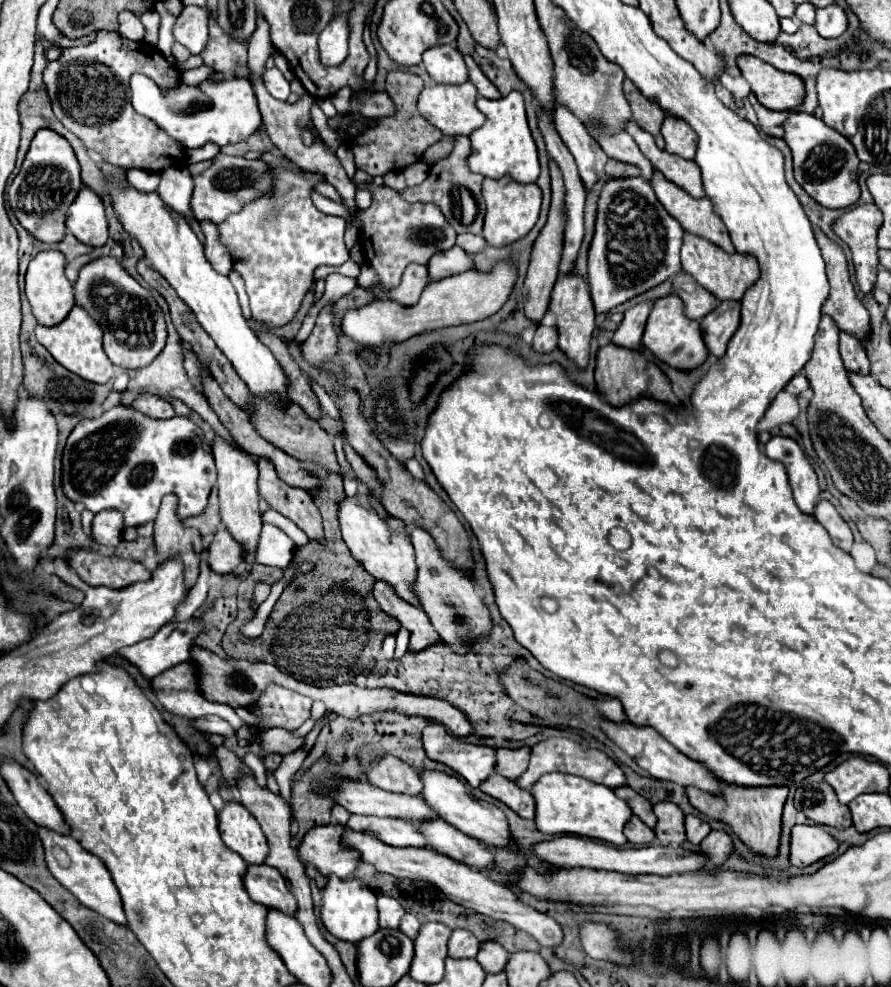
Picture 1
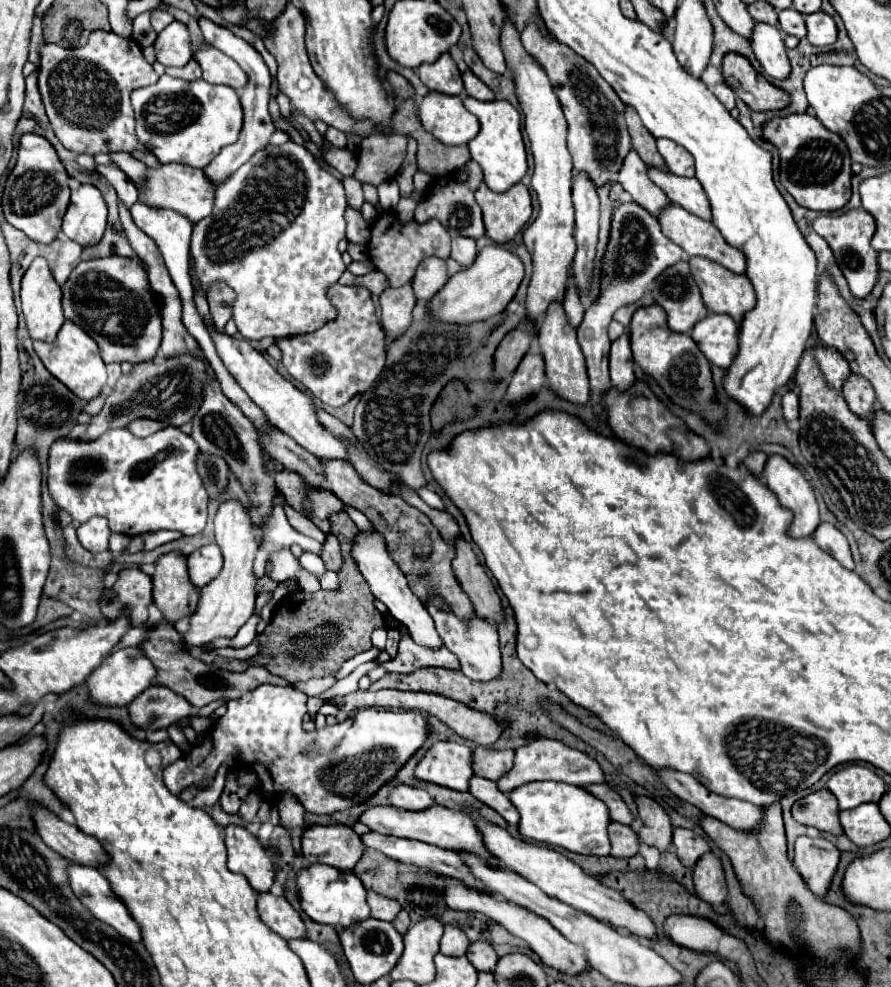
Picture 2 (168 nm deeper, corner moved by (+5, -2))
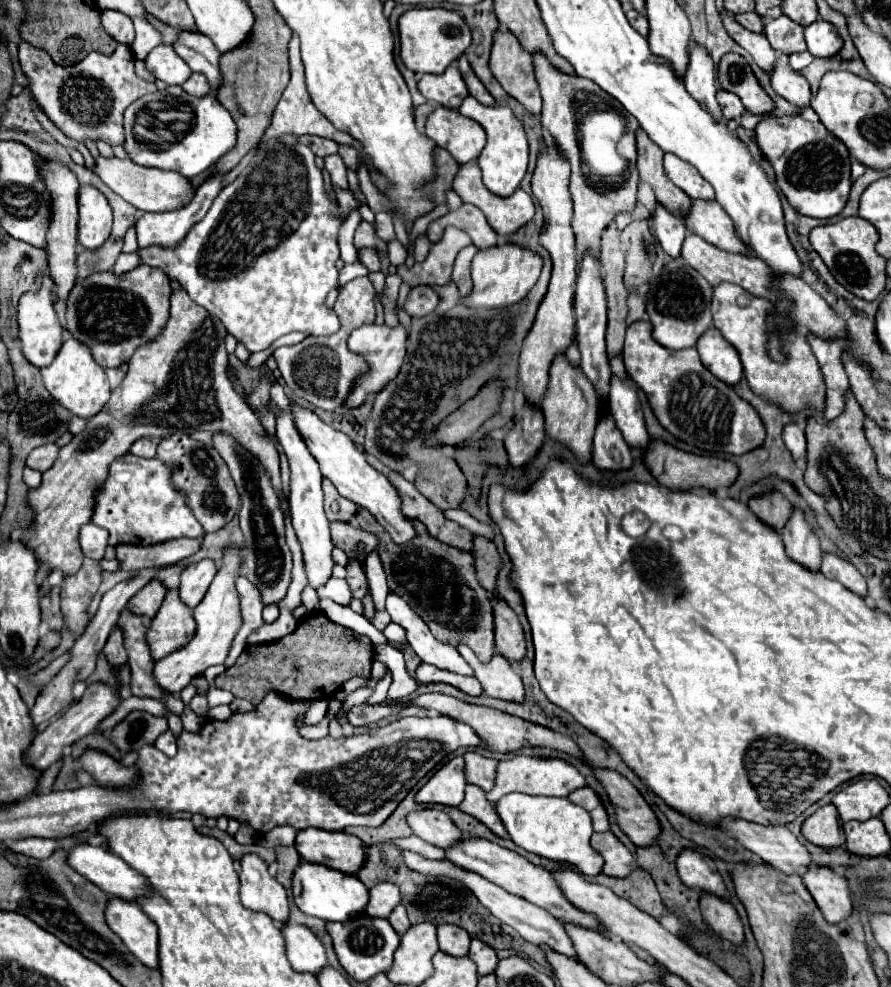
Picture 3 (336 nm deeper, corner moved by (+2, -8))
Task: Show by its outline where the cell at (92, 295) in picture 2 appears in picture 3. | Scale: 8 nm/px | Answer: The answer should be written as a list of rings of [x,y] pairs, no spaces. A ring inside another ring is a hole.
[[[137,266],[135,270],[115,276],[113,272],[97,272],[89,280],[77,280],[69,298],[65,324],[69,334],[89,346],[101,368],[119,368],[149,338],[157,336],[169,318],[171,280],[157,268]]]

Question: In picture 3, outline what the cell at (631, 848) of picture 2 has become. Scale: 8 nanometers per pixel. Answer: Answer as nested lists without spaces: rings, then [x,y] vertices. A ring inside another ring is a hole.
[[[611,832],[593,834],[591,836],[591,846],[593,846],[595,852],[599,852],[603,856],[603,860],[605,860],[603,872],[607,876],[613,876],[613,878],[629,876],[629,872],[631,872],[629,862],[633,860],[633,856]]]

